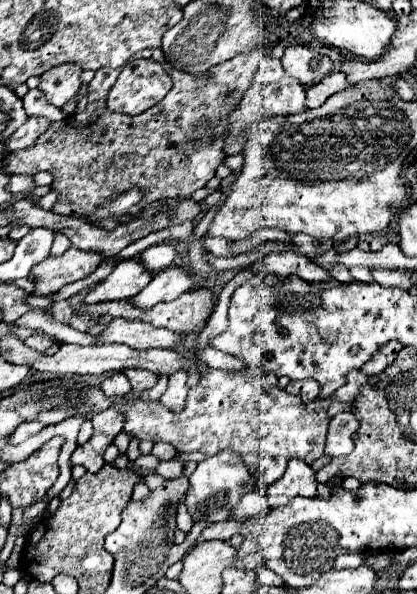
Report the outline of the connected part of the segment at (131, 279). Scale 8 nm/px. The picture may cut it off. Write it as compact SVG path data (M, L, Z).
M123 260L113 266L111 274L101 280L93 290L87 292L83 298L85 304L95 302L111 302L111 300L125 300L141 292L151 280L151 272L139 260Z

